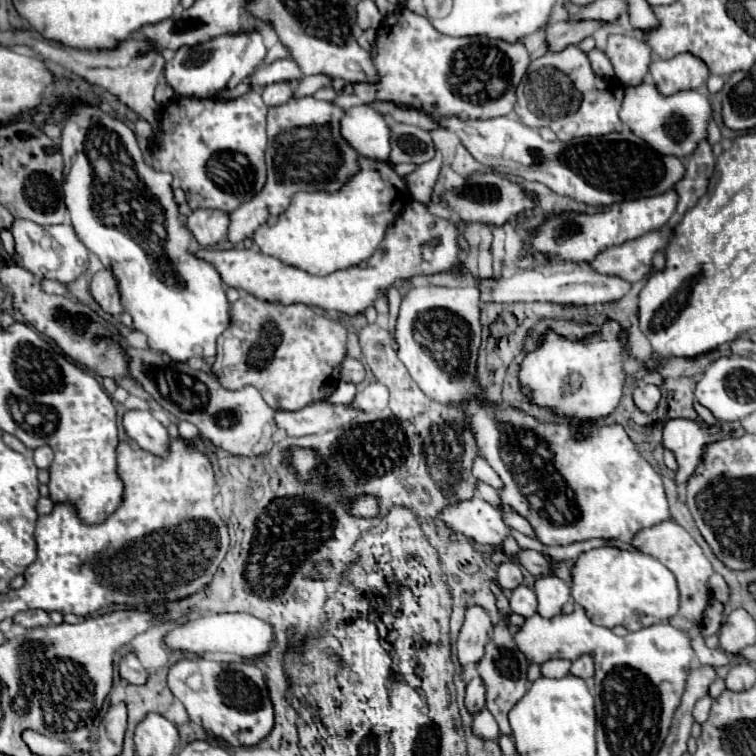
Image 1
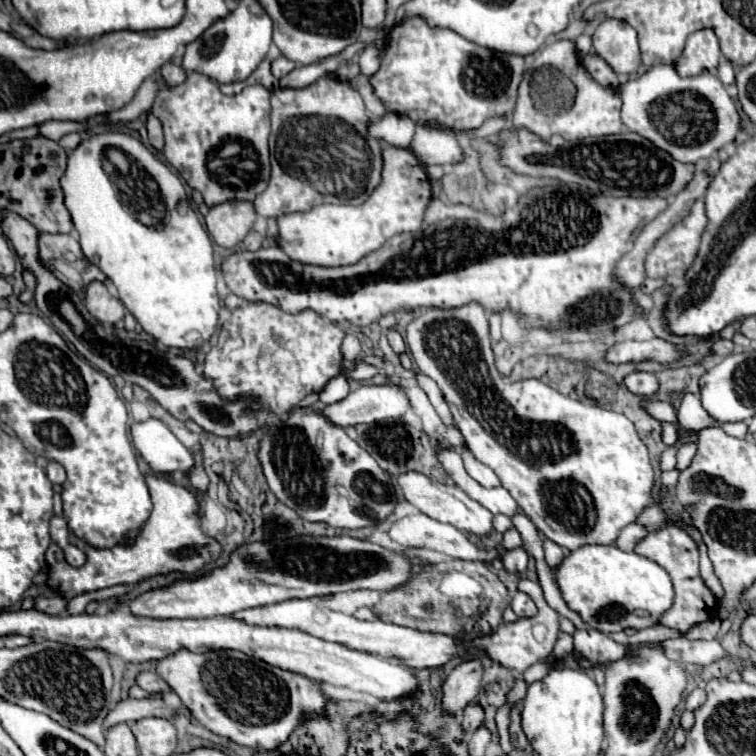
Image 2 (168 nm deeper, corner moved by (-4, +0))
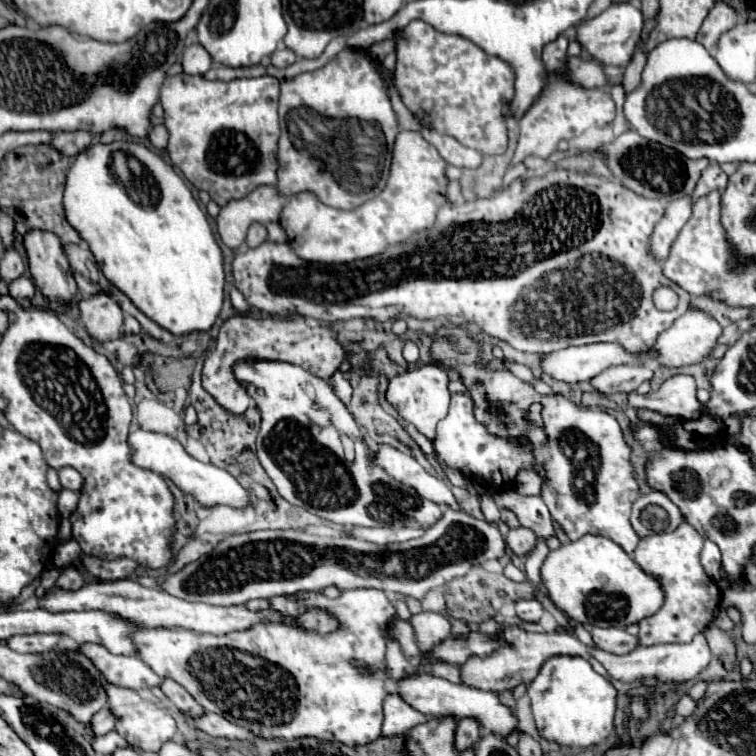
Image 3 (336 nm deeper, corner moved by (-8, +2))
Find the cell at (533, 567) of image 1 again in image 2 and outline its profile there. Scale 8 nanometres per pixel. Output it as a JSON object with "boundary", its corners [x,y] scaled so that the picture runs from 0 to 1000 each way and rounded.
{"boundary":[[[549,679],[549,681],[536,681],[536,684],[525,684],[517,689],[515,694],[515,710],[520,716],[525,716],[528,721],[533,724],[567,724],[567,726],[575,726],[575,729],[586,729],[597,737],[604,737],[604,739],[615,739],[615,742],[652,742],[657,729],[649,726],[649,729],[636,729],[634,724],[628,724],[607,700],[602,700],[599,694],[591,694],[591,692],[581,692],[560,679]]]}

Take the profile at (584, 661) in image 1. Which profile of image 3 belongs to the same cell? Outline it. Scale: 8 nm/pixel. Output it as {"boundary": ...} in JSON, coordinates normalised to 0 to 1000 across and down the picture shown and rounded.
{"boundary":[[[784,829],[782,843],[784,843],[787,856],[803,864],[813,864],[813,866],[835,864],[845,853],[845,843],[832,840],[827,832],[816,832],[816,829],[800,829],[800,832]]]}

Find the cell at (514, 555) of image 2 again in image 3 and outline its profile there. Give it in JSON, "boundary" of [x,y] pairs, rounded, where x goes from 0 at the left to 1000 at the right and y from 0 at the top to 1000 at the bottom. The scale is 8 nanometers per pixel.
{"boundary":[[[694,697],[676,700],[673,708],[668,710],[668,718],[679,734],[697,734],[700,729],[708,726],[708,716],[710,716],[708,705],[702,700],[694,700]]]}

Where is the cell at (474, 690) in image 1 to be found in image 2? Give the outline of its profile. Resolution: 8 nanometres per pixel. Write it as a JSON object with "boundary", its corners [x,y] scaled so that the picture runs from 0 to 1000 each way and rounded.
{"boundary":[[[634,933],[615,935],[615,940],[612,940],[612,956],[610,956],[612,967],[618,970],[618,967],[634,964],[639,959],[639,948],[642,948],[642,943],[639,943],[639,938]]]}

